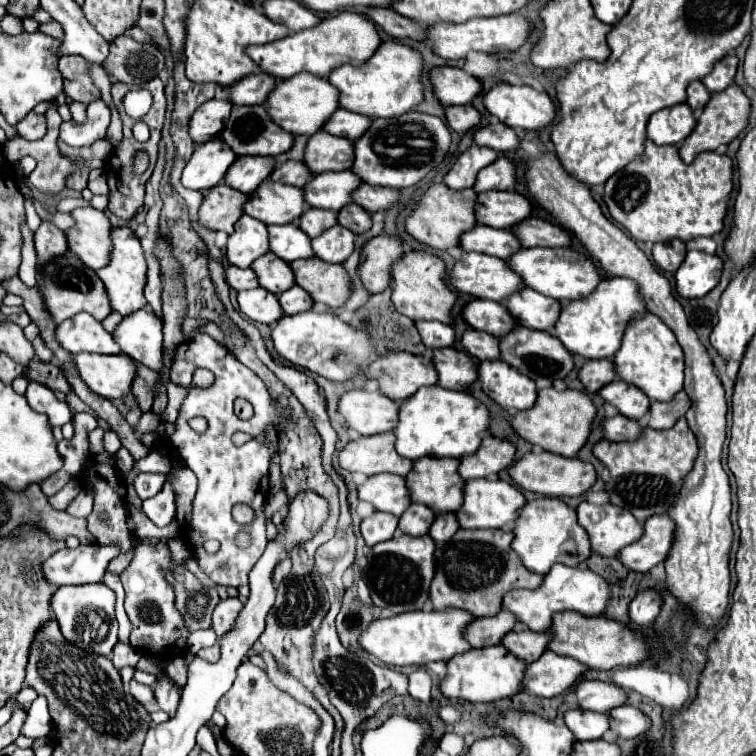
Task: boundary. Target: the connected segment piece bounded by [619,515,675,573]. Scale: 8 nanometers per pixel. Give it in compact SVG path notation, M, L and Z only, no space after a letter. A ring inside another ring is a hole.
M653 515L645 523L645 533L639 541L619 553L629 569L647 573L651 567L663 563L675 541L675 525L667 515Z

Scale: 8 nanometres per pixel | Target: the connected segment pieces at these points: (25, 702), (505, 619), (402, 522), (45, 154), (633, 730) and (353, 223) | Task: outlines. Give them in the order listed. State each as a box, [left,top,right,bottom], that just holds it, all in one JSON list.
[[17,687,37,711],[465,609,517,647],[399,503,435,535],[5,107,75,195],[609,705,651,739],[339,205,371,233]]

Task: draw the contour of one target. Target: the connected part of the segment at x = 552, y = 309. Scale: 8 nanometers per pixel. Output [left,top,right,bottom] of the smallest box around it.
[505,287,561,331]

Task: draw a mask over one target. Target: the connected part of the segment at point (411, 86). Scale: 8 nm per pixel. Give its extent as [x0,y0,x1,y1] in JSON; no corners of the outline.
[329,41,425,117]

